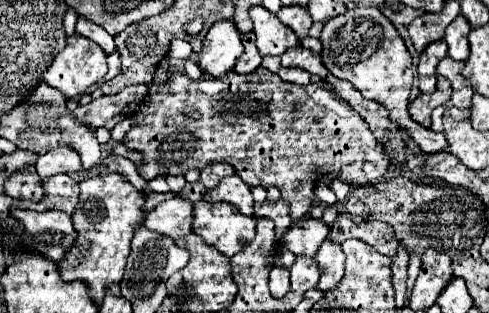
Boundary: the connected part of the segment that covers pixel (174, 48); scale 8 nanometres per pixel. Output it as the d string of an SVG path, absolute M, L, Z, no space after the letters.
M174 39L172 45L170 45L170 51L168 51L168 57L174 57L174 59L188 59L192 53L192 47L182 41L182 39Z

